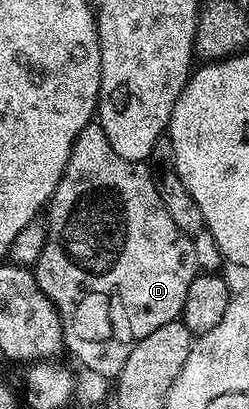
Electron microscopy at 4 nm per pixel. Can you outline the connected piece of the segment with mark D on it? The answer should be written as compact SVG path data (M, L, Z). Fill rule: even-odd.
M90 123L86 127L82 127L82 131L78 131L78 135L72 144L70 159L66 163L62 179L56 184L56 189L52 192L51 202L47 206L46 228L48 238L46 239L46 247L42 247L42 255L36 260L34 266L38 287L42 287L42 291L54 303L54 307L60 316L65 350L69 354L72 352L81 366L96 371L99 375L109 379L114 379L119 375L122 366L126 364L130 351L134 351L134 347L138 343L142 343L142 339L146 339L146 335L158 331L158 327L177 320L183 314L186 295L190 291L190 283L198 276L192 237L183 233L174 223L174 219L170 219L170 211L166 211L164 198L158 188L158 181L156 185L151 171L147 169L148 167L143 161L122 159L122 155L118 155L118 151L114 151L114 147L110 147L110 139L106 139L106 131L102 131L100 124Z

